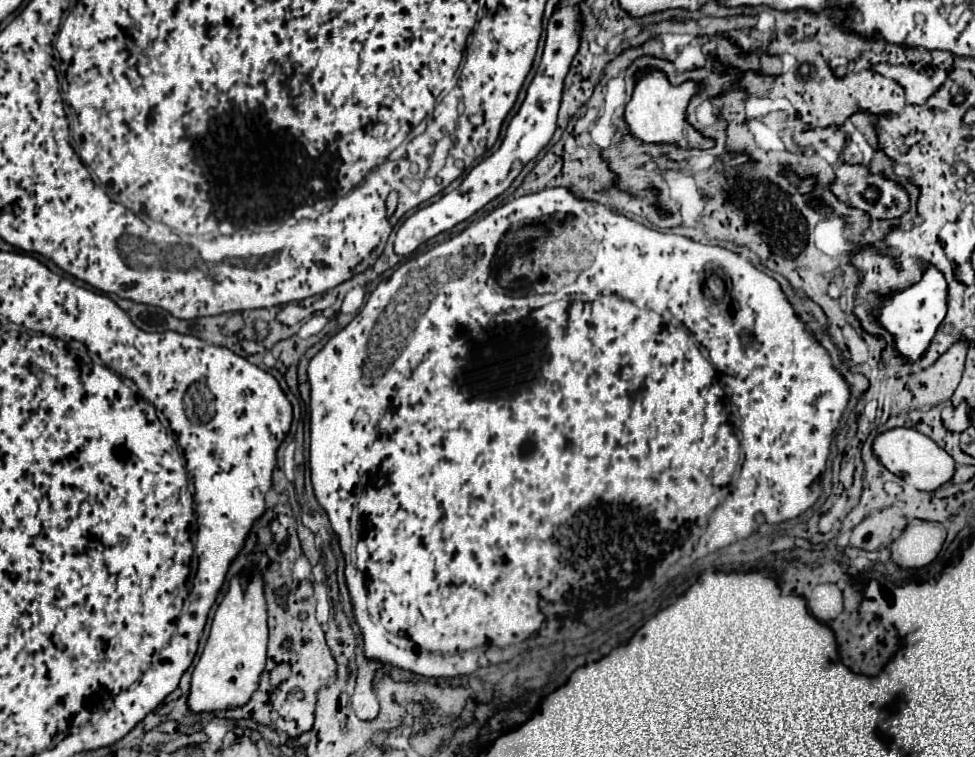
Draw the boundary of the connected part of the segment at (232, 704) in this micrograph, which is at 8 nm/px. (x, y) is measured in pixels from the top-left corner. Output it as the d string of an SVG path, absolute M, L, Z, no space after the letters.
M235 577L229 583L229 591L221 601L211 635L193 669L191 691L187 707L193 713L225 711L249 703L251 695L259 687L259 677L267 661L267 605L263 601L263 581L255 577Z

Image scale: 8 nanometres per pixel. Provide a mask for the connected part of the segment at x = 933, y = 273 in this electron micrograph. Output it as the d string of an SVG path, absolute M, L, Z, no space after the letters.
M927 265L925 271L923 271L921 283L913 285L905 293L895 293L895 295L891 295L883 301L883 307L879 309L879 321L889 333L893 333L897 351L905 359L917 361L927 351L931 339L935 337L937 327L945 319L945 313L947 313L947 283L945 283L945 277L933 265Z

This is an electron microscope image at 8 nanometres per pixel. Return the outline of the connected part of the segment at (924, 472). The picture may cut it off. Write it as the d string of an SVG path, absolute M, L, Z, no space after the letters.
M891 429L881 433L873 443L875 455L879 461L895 475L903 475L903 479L919 491L935 491L943 483L947 483L955 473L955 461L947 451L943 451L933 439L915 431L915 429Z

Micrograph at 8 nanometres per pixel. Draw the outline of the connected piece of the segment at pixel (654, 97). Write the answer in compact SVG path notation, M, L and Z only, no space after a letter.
M661 71L639 73L633 97L625 109L625 121L629 123L631 133L645 143L665 141L665 143L677 143L682 148L686 148L686 146L700 149L711 147L713 141L703 137L694 129L689 131L688 138L683 137L684 127L688 124L686 122L686 108L695 91L697 91L697 83L693 83L693 81L685 81L683 85L675 87L675 85L669 85L667 77Z

